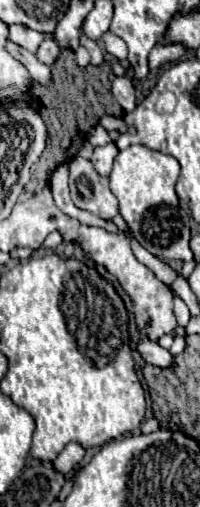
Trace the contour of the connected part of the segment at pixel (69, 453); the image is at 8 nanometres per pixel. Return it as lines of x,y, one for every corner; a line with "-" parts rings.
72,442
58,454
58,458
52,464
54,464
56,472
68,474
72,468
76,468
82,462
82,458
84,458
84,448
80,444

